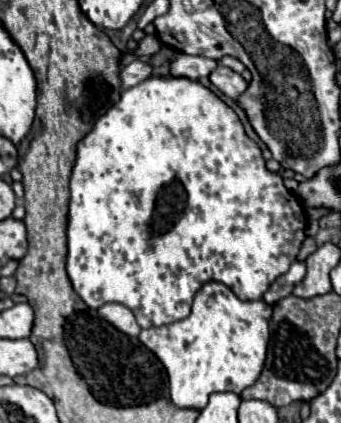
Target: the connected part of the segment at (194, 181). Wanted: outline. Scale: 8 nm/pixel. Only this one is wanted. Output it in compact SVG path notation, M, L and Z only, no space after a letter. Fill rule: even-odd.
M149 77L143 83L127 89L121 93L121 99L117 105L113 105L99 123L95 123L93 131L79 141L77 147L77 163L70 177L70 201L69 201L69 257L66 261L66 270L69 279L73 283L73 289L77 295L91 307L99 309L105 303L121 303L133 311L137 317L137 323L147 327L159 327L167 325L179 319L185 319L191 311L193 295L209 281L225 283L241 301L253 301L261 299L263 291L297 259L299 247L305 239L305 211L301 207L301 201L293 197L283 185L281 175L267 171L265 161L261 157L259 147L245 135L243 125L233 109L229 109L215 93L211 93L207 87L199 85L191 79L173 79L173 77ZM155 219L167 219L167 227L159 227Z

